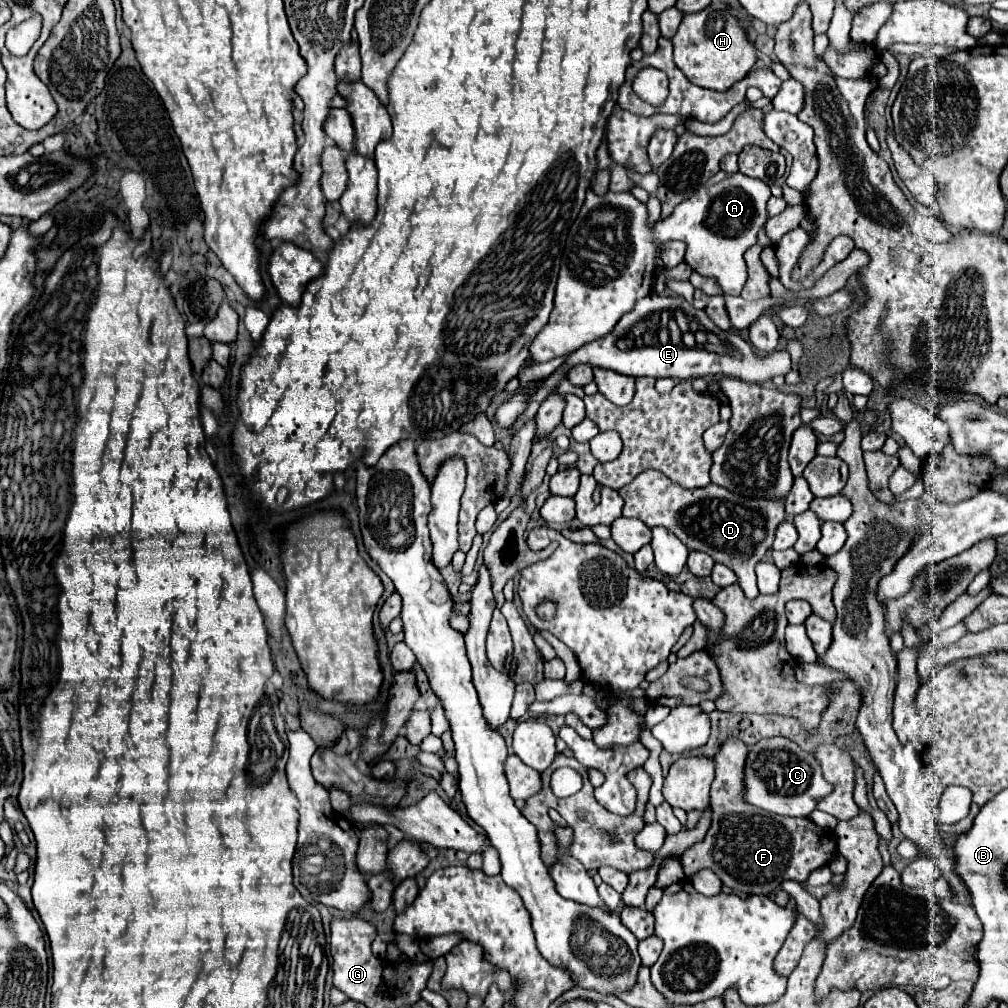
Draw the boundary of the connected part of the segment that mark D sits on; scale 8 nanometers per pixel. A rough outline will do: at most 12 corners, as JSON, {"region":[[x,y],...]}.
{"region":[[655,469],[619,489],[625,517],[663,525],[759,595],[755,565],[781,501],[713,483],[683,489]]}

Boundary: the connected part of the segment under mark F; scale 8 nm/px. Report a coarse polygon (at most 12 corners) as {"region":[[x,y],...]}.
{"region":[[747,745],[715,755],[711,827],[683,853],[771,895],[837,855],[833,831],[743,801]]}

